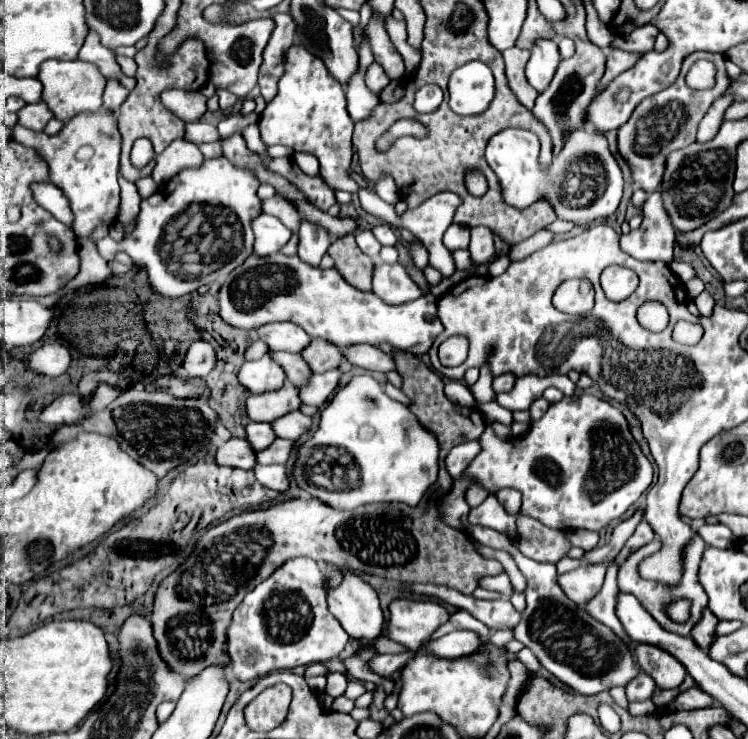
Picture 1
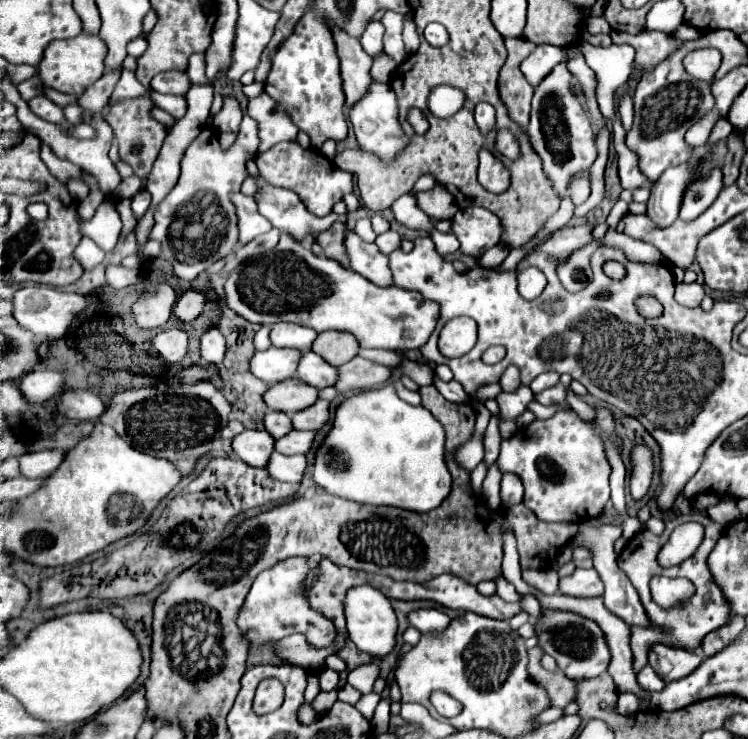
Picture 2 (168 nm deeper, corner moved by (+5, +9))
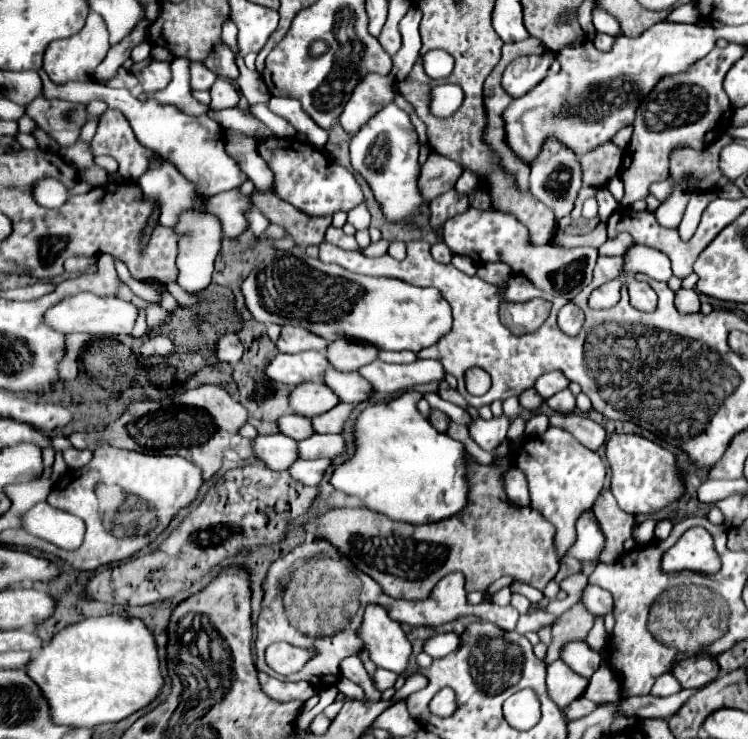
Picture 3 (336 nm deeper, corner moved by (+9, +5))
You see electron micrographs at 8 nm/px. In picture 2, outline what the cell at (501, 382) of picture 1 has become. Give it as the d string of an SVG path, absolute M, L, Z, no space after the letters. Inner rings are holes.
M508 367L508 371L504 371L504 375L500 379L500 385L504 387L504 391L516 391L522 385L520 371L516 367Z

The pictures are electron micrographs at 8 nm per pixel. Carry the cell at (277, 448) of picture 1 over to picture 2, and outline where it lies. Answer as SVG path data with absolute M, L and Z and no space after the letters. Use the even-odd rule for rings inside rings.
M290 431L284 439L276 441L276 451L284 455L306 455L314 449L314 439L316 431Z

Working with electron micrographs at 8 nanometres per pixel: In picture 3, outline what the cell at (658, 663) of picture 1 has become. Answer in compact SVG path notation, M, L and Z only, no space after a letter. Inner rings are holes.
M698 653L696 657L688 657L676 663L670 673L676 675L678 683L684 689L700 689L716 679L718 663L708 653Z

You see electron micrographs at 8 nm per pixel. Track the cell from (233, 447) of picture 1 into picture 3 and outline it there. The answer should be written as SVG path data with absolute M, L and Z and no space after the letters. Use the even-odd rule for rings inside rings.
M258 435L252 439L252 451L272 471L286 471L298 459L296 441L286 435Z

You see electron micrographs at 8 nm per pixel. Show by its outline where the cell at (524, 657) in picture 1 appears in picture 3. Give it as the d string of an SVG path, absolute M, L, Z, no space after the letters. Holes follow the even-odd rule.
M558 659L558 661L554 661L552 665L548 665L546 683L548 683L550 699L552 699L560 709L564 709L564 707L570 705L574 699L582 697L582 693L586 691L588 679L576 675L566 663L562 663L562 661Z

